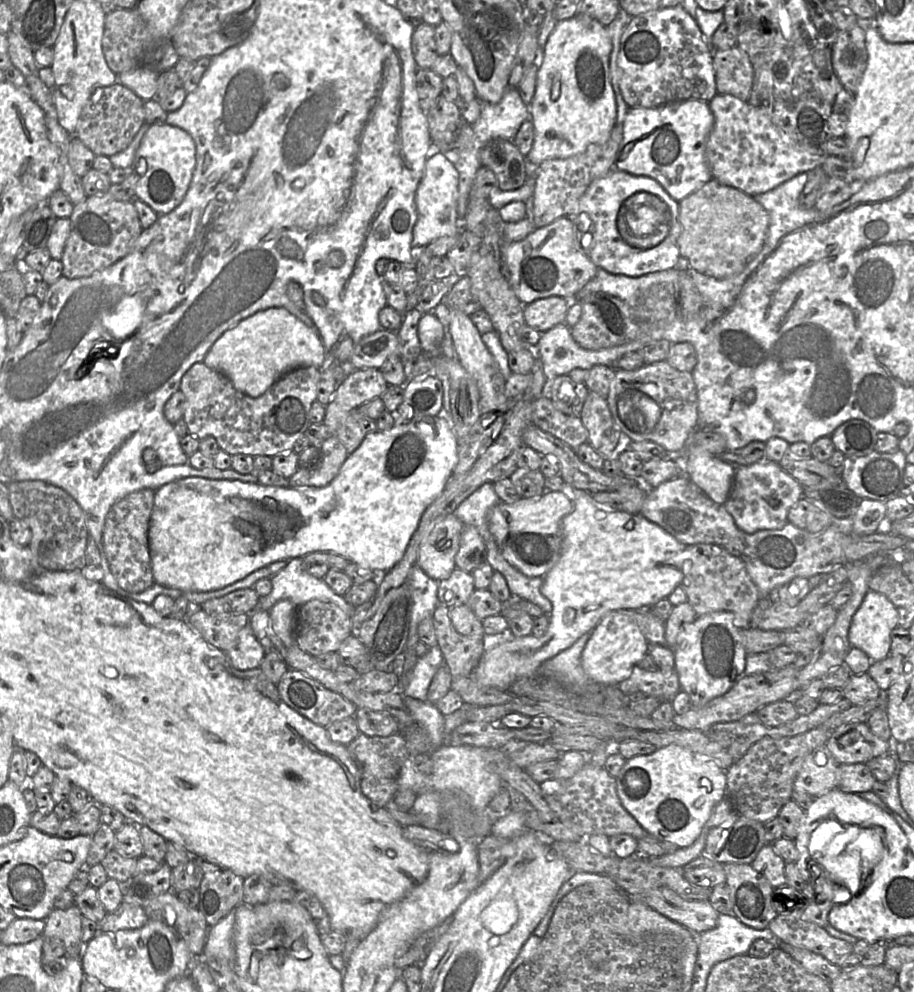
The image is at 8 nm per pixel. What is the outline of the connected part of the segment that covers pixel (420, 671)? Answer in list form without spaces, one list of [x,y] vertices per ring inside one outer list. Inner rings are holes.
[[[438,646],[416,658],[412,669],[401,679],[402,688],[399,690],[404,697],[426,701],[432,680],[443,665],[443,655]]]

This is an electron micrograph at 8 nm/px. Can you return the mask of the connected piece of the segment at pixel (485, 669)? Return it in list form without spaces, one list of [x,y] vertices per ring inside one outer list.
[[[570,491],[573,497],[574,507],[570,514],[568,514],[562,520],[562,533],[563,533],[563,545],[561,550],[561,556],[556,565],[544,576],[543,584],[541,587],[541,593],[551,602],[551,622],[548,629],[542,637],[535,637],[532,634],[523,637],[513,637],[510,640],[499,643],[491,648],[487,649],[475,671],[473,672],[473,678],[475,682],[482,687],[495,688],[501,691],[507,691],[509,687],[517,681],[519,678],[528,676],[536,671],[544,662],[553,658],[561,651],[572,646],[582,635],[585,633],[592,632],[597,626],[599,621],[606,616],[608,613],[613,611],[626,609],[626,610],[637,610],[637,609],[649,609],[652,605],[663,598],[667,598],[676,587],[680,586],[683,581],[683,573],[680,569],[671,566],[666,563],[667,560],[672,558],[675,554],[680,552],[685,545],[680,543],[676,538],[667,533],[661,527],[655,523],[649,521],[640,513],[627,513],[623,511],[617,511],[613,509],[606,509],[606,507],[599,506],[593,499],[592,495],[587,491]]]

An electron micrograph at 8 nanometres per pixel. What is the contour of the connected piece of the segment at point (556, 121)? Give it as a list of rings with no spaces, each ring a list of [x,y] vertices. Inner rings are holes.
[[[577,13],[570,19],[557,22],[544,47],[535,94],[529,106],[534,143],[526,156],[528,163],[539,166],[546,160],[568,158],[585,151],[590,144],[607,141],[617,119],[617,104],[609,70],[611,51],[612,42],[607,29],[596,19]]]

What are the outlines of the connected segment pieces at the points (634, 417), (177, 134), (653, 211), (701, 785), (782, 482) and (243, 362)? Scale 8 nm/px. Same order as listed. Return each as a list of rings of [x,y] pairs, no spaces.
[[[666,360],[636,370],[616,370],[607,401],[615,424],[630,441],[652,441],[667,452],[685,450],[690,435],[698,428],[698,399],[692,373],[679,371]]]
[[[165,123],[152,124],[136,151],[131,171],[136,176],[136,198],[148,204],[158,215],[164,216],[174,211],[187,195],[197,165],[196,145],[185,130]]]
[[[616,169],[608,175],[595,180],[579,199],[576,209],[567,217],[574,225],[576,237],[582,251],[598,268],[602,268],[611,274],[622,274],[631,277],[638,277],[648,273],[674,268],[680,259],[680,251],[678,246],[678,237],[681,232],[681,225],[679,221],[679,202],[673,199],[656,180],[650,177],[636,176]]]
[[[676,744],[658,747],[651,754],[628,759],[616,779],[621,804],[642,828],[659,841],[679,847],[688,847],[697,839],[714,807],[726,797],[726,770],[713,758]]]
[[[763,459],[738,467],[728,499],[724,503],[737,527],[752,534],[759,530],[781,529],[788,522],[788,512],[803,497],[803,486],[778,463]]]
[[[283,307],[259,311],[224,332],[203,363],[225,375],[234,387],[252,398],[263,395],[278,379],[301,367],[321,369],[327,352],[319,334]]]

